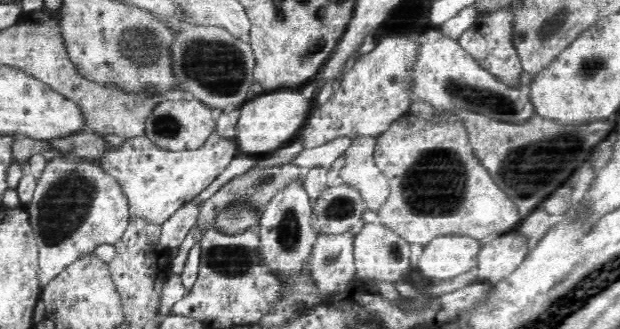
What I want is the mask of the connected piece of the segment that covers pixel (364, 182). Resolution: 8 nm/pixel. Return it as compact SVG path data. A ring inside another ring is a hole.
M357 138L354 141L353 148L344 156L345 166L340 172L342 185L356 189L367 205L368 209L378 211L390 197L390 187L388 179L381 174L376 162L374 161L374 153L376 152L377 139L376 138Z

